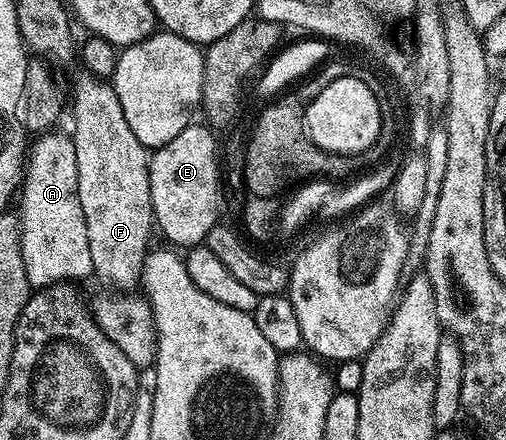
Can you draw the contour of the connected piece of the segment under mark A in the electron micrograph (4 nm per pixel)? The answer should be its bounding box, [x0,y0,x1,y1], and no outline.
[21,131,93,288]

